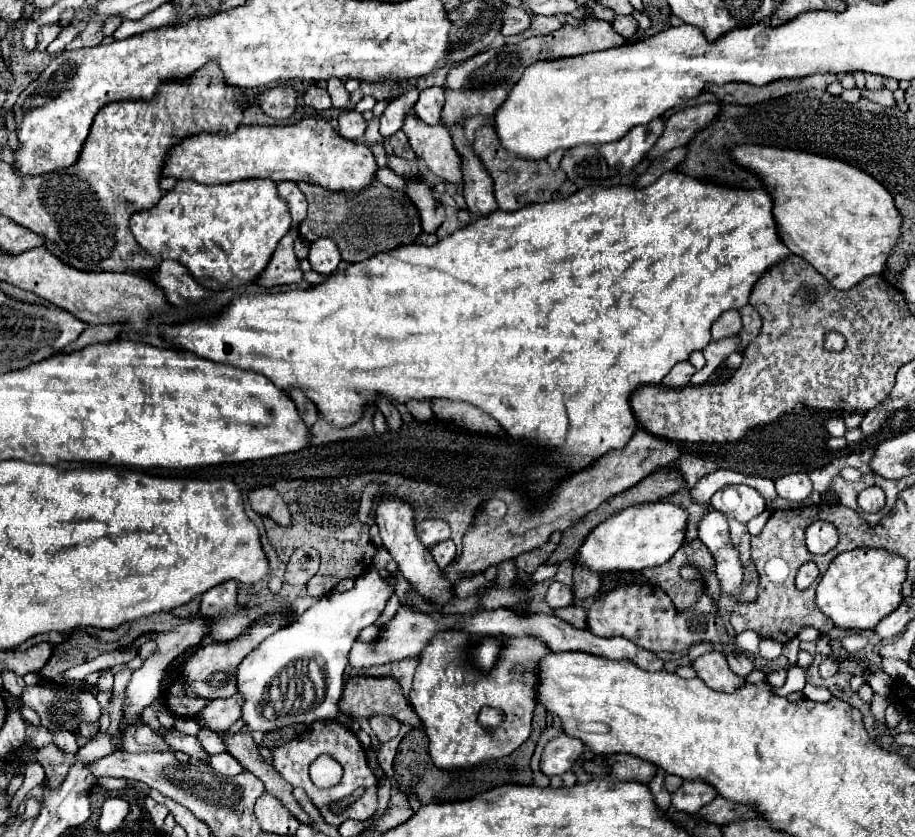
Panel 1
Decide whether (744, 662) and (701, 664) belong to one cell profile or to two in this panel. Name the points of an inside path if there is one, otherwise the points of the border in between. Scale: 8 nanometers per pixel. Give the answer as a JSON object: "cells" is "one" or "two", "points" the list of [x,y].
{"cells":"two","points":[[726,656],[727,662],[729,663],[731,670],[735,672],[735,674],[738,674],[739,676],[746,678]]}

